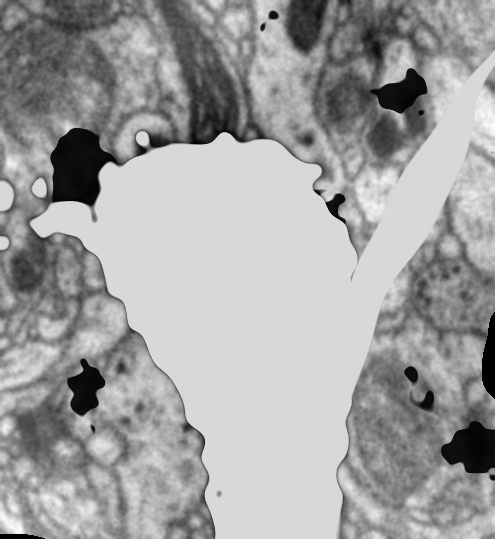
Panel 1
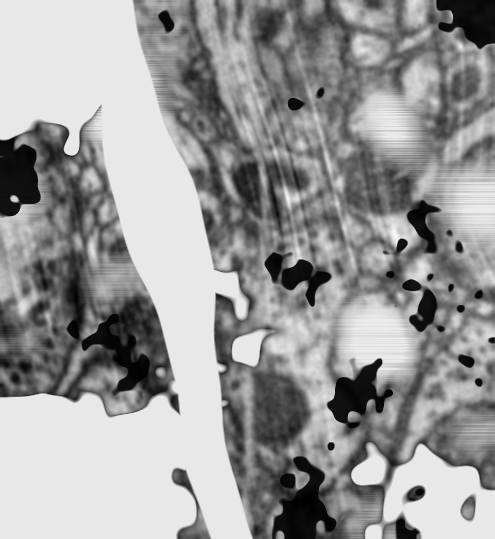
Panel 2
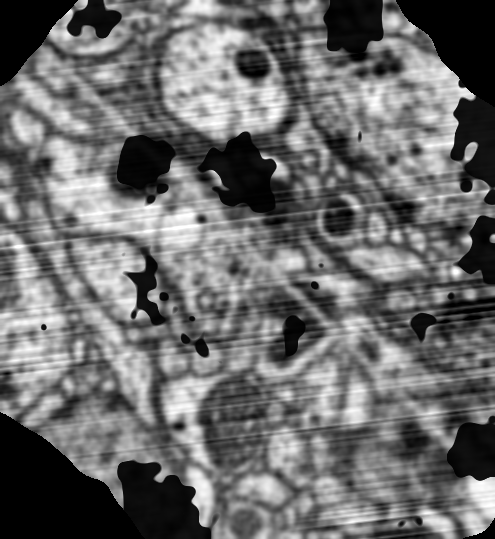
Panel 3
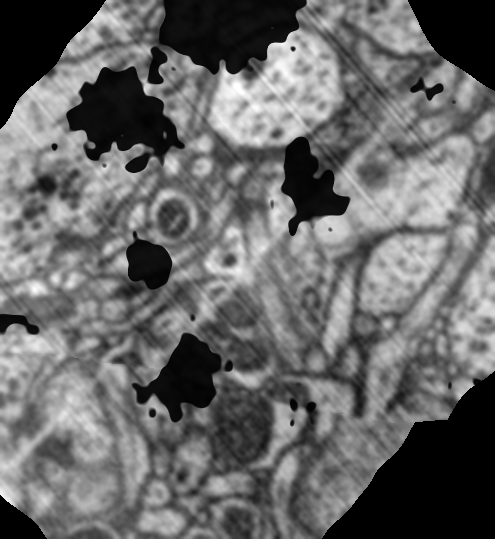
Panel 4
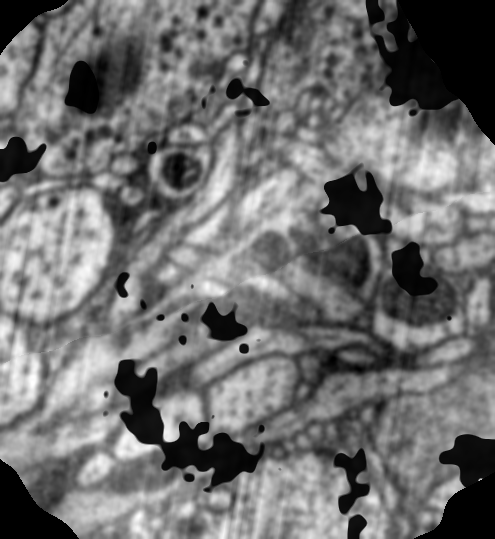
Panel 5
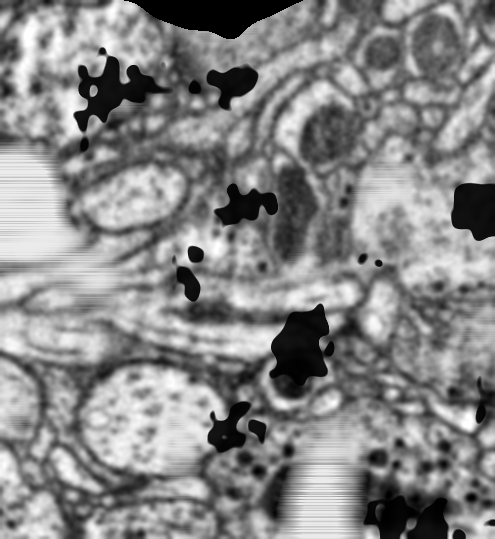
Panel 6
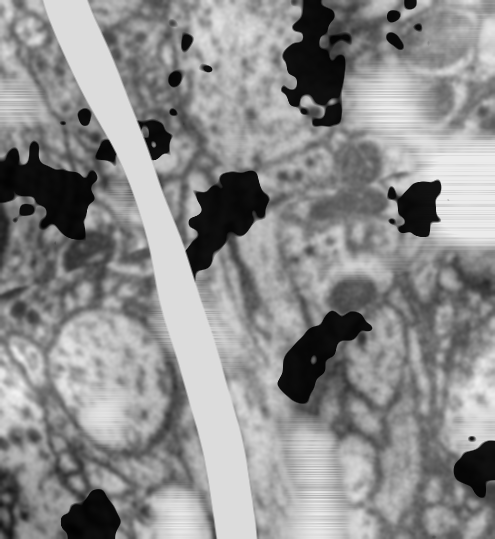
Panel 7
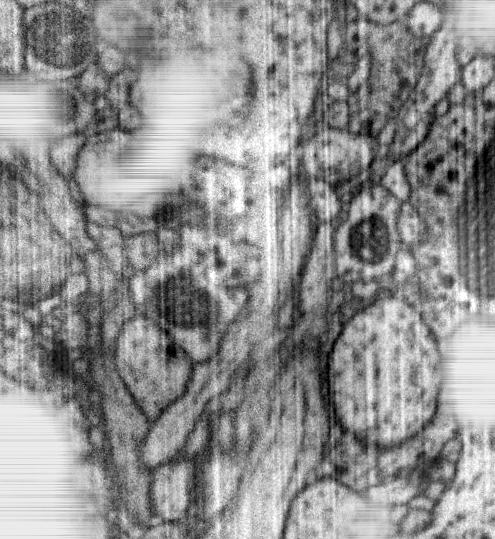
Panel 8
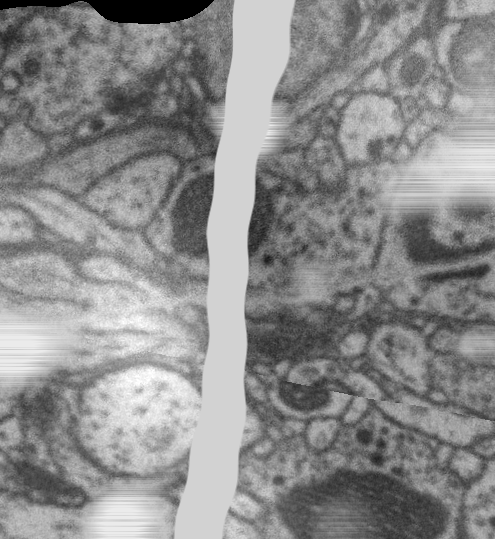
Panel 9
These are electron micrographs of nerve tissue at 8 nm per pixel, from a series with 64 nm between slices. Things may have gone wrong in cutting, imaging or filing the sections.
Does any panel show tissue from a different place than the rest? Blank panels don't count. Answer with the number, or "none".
1

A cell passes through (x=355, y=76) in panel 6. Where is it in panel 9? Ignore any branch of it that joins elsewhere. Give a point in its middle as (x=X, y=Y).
(x=376, y=75)

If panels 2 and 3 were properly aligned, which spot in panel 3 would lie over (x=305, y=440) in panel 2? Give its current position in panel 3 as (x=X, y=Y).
(x=90, y=180)

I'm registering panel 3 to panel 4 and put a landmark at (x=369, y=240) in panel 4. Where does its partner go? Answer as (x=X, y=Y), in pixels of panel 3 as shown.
(x=146, y=242)

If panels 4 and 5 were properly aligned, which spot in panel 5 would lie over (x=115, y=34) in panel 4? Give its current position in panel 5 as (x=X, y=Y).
(x=8, y=95)

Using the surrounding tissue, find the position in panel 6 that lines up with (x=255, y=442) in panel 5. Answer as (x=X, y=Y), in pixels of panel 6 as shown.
(x=105, y=160)

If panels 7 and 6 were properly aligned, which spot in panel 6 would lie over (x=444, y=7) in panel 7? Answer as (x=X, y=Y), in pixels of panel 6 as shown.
(x=469, y=34)

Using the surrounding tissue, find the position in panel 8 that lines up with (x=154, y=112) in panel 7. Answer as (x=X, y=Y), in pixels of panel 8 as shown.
(x=338, y=110)

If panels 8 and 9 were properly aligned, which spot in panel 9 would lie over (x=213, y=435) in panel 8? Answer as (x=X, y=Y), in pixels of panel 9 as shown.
(x=75, y=264)

